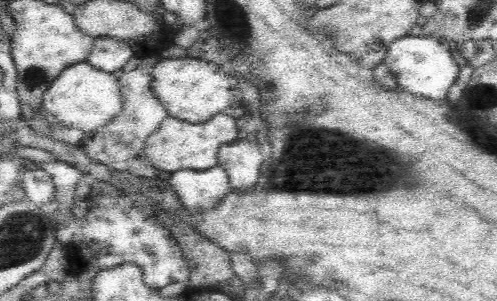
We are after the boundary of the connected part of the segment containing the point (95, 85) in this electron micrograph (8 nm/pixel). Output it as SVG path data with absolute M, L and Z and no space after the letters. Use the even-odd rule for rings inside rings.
M87 61L74 63L49 84L41 109L45 114L53 114L62 124L79 128L83 133L97 131L122 110L123 98L115 75L118 73L101 71Z

